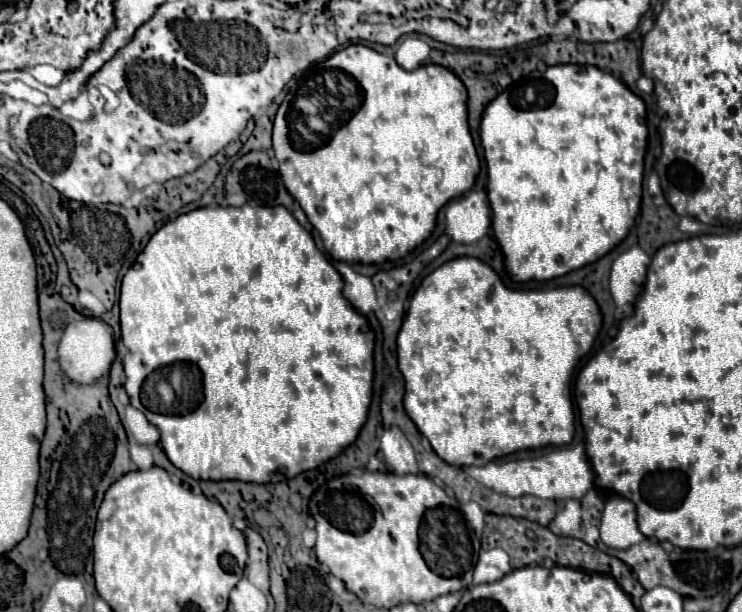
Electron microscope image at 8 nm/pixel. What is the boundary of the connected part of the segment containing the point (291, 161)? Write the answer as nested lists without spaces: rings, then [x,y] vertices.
[[[352,44],[324,62],[308,68],[308,72],[298,80],[298,86],[292,88],[282,104],[278,106],[276,118],[274,118],[274,134],[272,134],[272,148],[274,156],[280,162],[280,176],[286,186],[286,190],[294,196],[294,200],[300,204],[300,208],[306,212],[308,222],[320,232],[322,244],[326,252],[334,260],[342,260],[348,264],[378,264],[384,260],[396,260],[404,258],[408,252],[412,252],[418,244],[422,244],[436,222],[438,210],[452,198],[460,196],[462,192],[470,190],[476,182],[476,174],[480,172],[480,160],[468,130],[468,112],[466,112],[466,88],[464,84],[446,68],[442,66],[420,66],[412,72],[402,70],[392,56],[380,54],[368,46]]]

